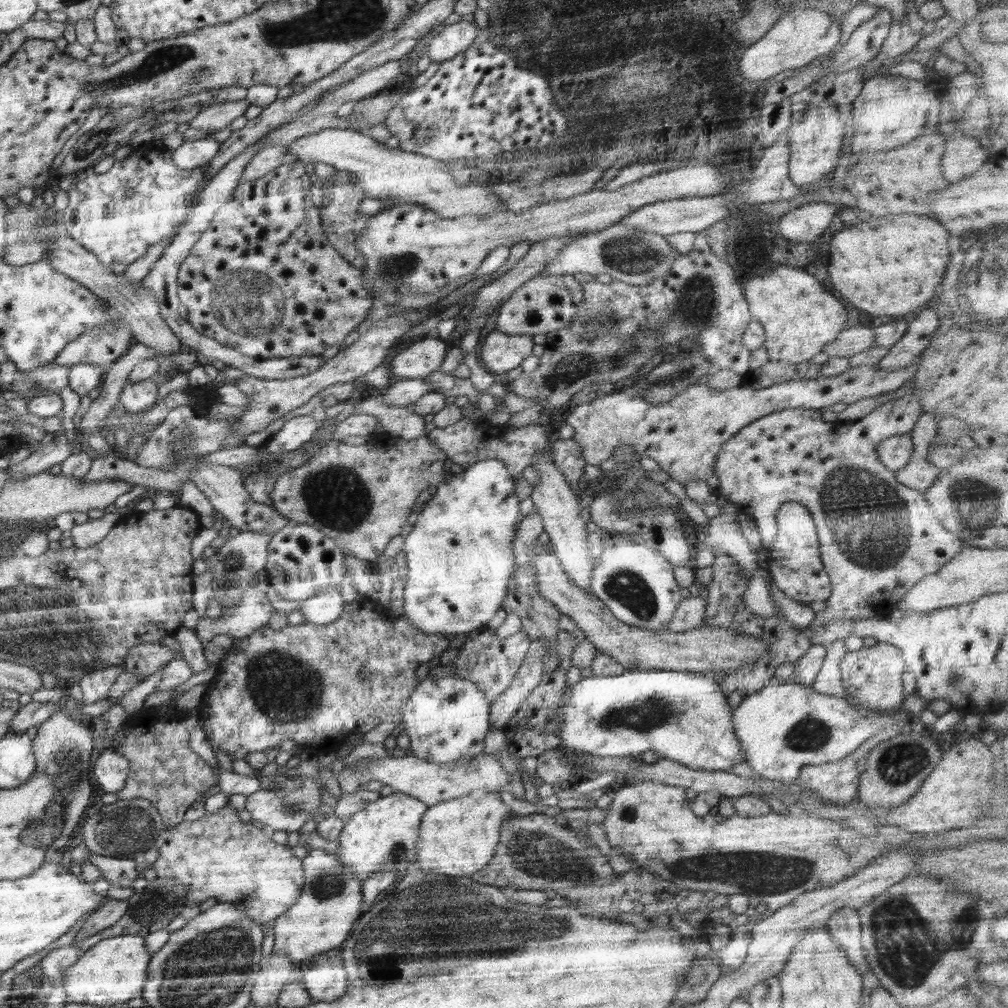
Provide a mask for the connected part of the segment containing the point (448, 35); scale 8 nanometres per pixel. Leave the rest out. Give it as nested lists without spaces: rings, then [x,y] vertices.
[[[481,18],[474,21],[458,21],[444,26],[444,30],[434,36],[426,50],[431,62],[450,60],[464,52],[476,38],[482,25]]]

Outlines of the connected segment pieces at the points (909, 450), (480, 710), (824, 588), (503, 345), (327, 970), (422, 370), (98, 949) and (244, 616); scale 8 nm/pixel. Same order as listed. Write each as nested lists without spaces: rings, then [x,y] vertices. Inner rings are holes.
[[[910,433],[885,438],[876,445],[875,451],[886,468],[894,472],[902,470],[913,453],[913,438]]]
[[[458,677],[424,679],[412,691],[403,709],[401,728],[410,738],[413,755],[438,764],[456,761],[468,761],[484,753],[484,741],[490,726],[491,702],[486,700],[486,695],[470,680]]]
[[[785,502],[776,515],[778,532],[768,548],[769,571],[772,583],[788,598],[799,603],[826,600],[832,592],[828,573],[820,556],[817,529],[811,512],[797,502]]]
[[[495,330],[484,340],[482,362],[491,373],[507,374],[522,365],[533,352],[533,347],[530,335],[510,335]]]
[[[320,954],[304,970],[304,986],[313,1002],[338,1000],[348,990],[345,965],[340,954]]]
[[[431,335],[399,348],[390,356],[388,370],[394,380],[426,379],[428,375],[442,367],[446,354],[446,344],[439,337]]]
[[[118,935],[98,942],[84,955],[80,954],[78,961],[65,970],[63,985],[68,1003],[112,1006],[135,999],[144,986],[151,956],[145,948],[145,937],[140,935]]]
[[[272,602],[271,604],[256,604],[246,610],[232,608],[228,614],[214,620],[207,616],[200,617],[194,631],[205,648],[209,640],[216,635],[229,634],[236,639],[250,636],[255,630],[267,626],[272,614],[274,614]]]

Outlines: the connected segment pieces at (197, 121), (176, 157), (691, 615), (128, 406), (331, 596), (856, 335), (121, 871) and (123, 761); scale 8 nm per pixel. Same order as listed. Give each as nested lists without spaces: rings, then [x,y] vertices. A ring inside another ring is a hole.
[[[246,100],[236,102],[223,102],[203,108],[200,114],[196,115],[190,122],[189,128],[200,129],[202,131],[218,130],[229,127],[231,122],[244,115],[246,109],[250,106]]]
[[[211,137],[184,141],[180,147],[171,151],[172,160],[178,168],[196,168],[210,162],[219,153],[220,147],[221,144]]]
[[[686,597],[680,601],[674,612],[674,618],[667,626],[668,630],[676,633],[686,632],[704,626],[707,600],[698,597]]]
[[[153,378],[144,382],[126,383],[120,394],[119,405],[132,414],[138,414],[156,402],[158,388],[159,381]]]
[[[329,586],[318,591],[314,596],[301,601],[300,611],[306,623],[328,624],[340,617],[345,601],[341,589]]]
[[[854,326],[848,330],[842,330],[834,342],[826,344],[823,352],[830,357],[850,358],[854,354],[863,352],[873,347],[875,340],[873,327]]]
[[[92,853],[88,860],[96,865],[111,887],[132,888],[133,883],[140,877],[136,862],[130,858],[106,857]]]
[[[113,748],[100,752],[95,759],[94,776],[105,792],[123,789],[129,775],[129,760]]]

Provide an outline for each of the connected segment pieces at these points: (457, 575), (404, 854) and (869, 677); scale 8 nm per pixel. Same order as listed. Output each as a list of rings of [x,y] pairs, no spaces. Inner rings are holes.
[[[486,459],[477,462],[464,472],[458,475],[449,474],[445,482],[437,486],[436,494],[429,500],[418,514],[417,521],[413,525],[413,529],[405,538],[403,551],[406,554],[407,574],[404,579],[404,618],[410,621],[417,629],[423,633],[440,633],[452,634],[455,636],[471,633],[473,630],[486,627],[487,623],[495,616],[495,614],[503,608],[507,586],[512,574],[516,571],[515,556],[513,549],[513,540],[516,534],[516,522],[518,522],[519,498],[515,495],[514,479],[506,470],[502,461],[498,459]]]
[[[394,792],[391,795],[380,797],[378,800],[371,802],[362,811],[350,817],[350,821],[344,826],[340,835],[338,835],[336,842],[340,843],[340,849],[338,849],[336,854],[339,861],[343,864],[343,867],[346,867],[346,870],[350,870],[360,880],[367,879],[383,870],[390,870],[390,868],[399,869],[403,873],[404,867],[409,862],[417,860],[420,824],[428,808],[425,802],[401,792]]]
[[[880,641],[870,648],[845,652],[839,658],[842,688],[857,698],[863,707],[880,712],[896,711],[905,700],[902,674],[907,671],[902,651],[888,641]]]

